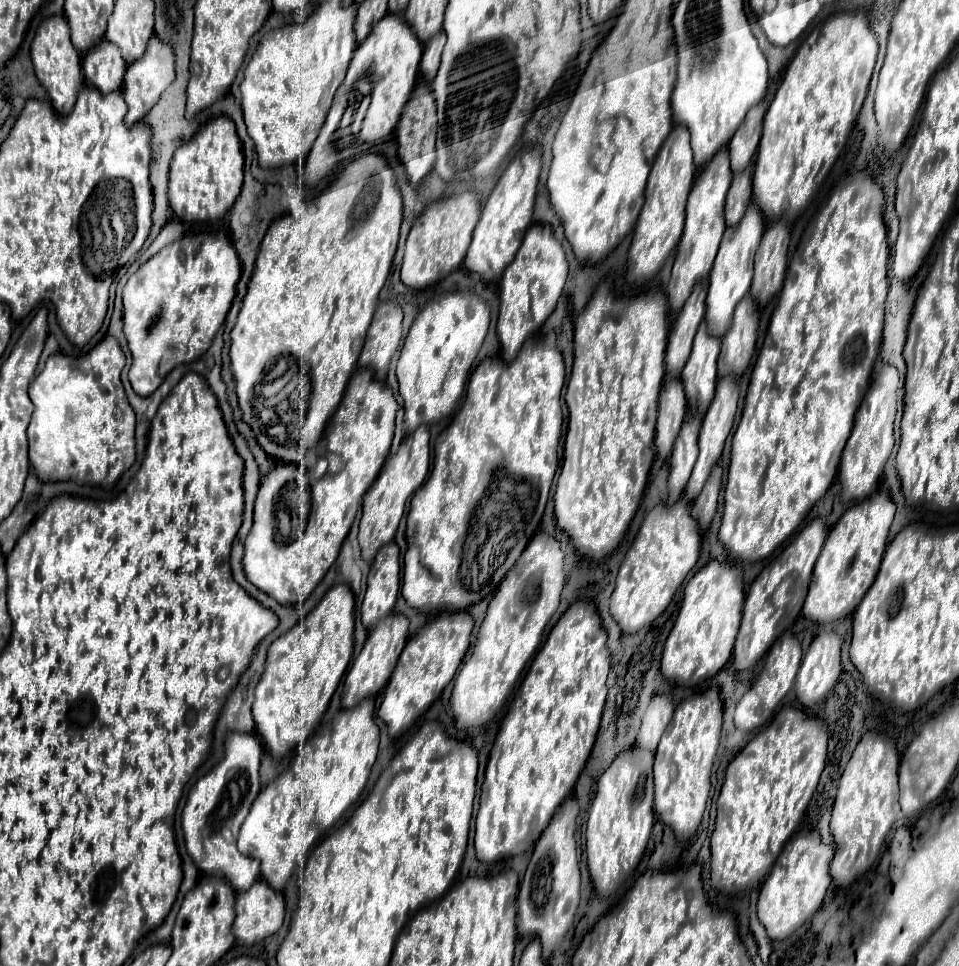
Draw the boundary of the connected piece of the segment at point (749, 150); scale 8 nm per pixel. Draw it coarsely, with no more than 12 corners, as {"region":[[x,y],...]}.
{"region":[[772,96],[748,112],[728,144],[734,174],[754,158]]}

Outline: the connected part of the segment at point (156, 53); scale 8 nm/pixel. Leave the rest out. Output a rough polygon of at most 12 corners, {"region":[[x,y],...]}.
{"region":[[150,40],[128,66],[126,126],[140,122],[174,80],[174,52]]}

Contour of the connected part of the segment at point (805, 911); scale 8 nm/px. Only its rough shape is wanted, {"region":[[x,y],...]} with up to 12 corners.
{"region":[[818,830],[788,840],[758,896],[772,940],[822,906],[834,848]]}

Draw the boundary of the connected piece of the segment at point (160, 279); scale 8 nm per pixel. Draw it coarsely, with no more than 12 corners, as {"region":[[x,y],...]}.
{"region":[[224,234],[162,248],[124,286],[128,380],[200,358],[240,278]]}

